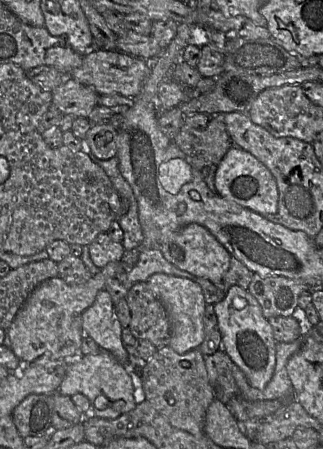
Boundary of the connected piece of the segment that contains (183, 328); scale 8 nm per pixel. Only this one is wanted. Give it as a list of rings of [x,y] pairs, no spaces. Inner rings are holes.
[[[165,273],[152,274],[146,283],[167,311],[171,324],[171,334],[168,345],[179,354],[197,348],[204,340],[204,313],[206,302],[201,287],[188,278]]]

